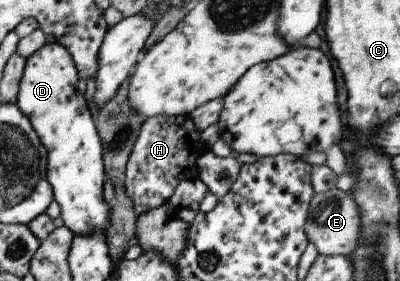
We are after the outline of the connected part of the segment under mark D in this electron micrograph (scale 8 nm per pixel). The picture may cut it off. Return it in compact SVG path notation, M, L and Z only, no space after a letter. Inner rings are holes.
M48 41L26 59L20 80L16 104L29 120L47 150L47 181L53 188L55 201L61 210L61 218L66 228L76 236L88 236L94 230L106 228L110 220L110 206L104 200L104 180L107 179L103 167L104 149L84 93L78 89L79 72L70 52L62 44Z

